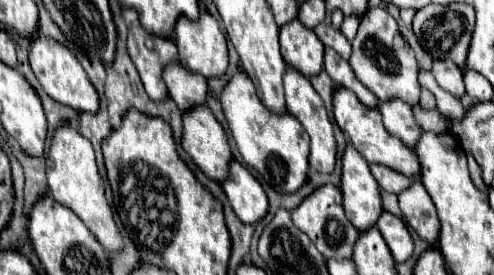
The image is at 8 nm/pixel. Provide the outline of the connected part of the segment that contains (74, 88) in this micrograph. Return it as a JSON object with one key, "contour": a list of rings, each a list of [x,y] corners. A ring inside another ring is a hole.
{"contour":[[[36,37],[32,41],[30,47],[30,67],[36,75],[36,79],[40,81],[42,89],[58,103],[68,105],[76,111],[86,111],[86,113],[96,113],[98,111],[98,93],[94,89],[94,85],[90,83],[84,67],[78,63],[78,59],[70,53],[70,49],[66,49],[64,45],[60,45],[58,41],[50,39],[50,37]]]}

